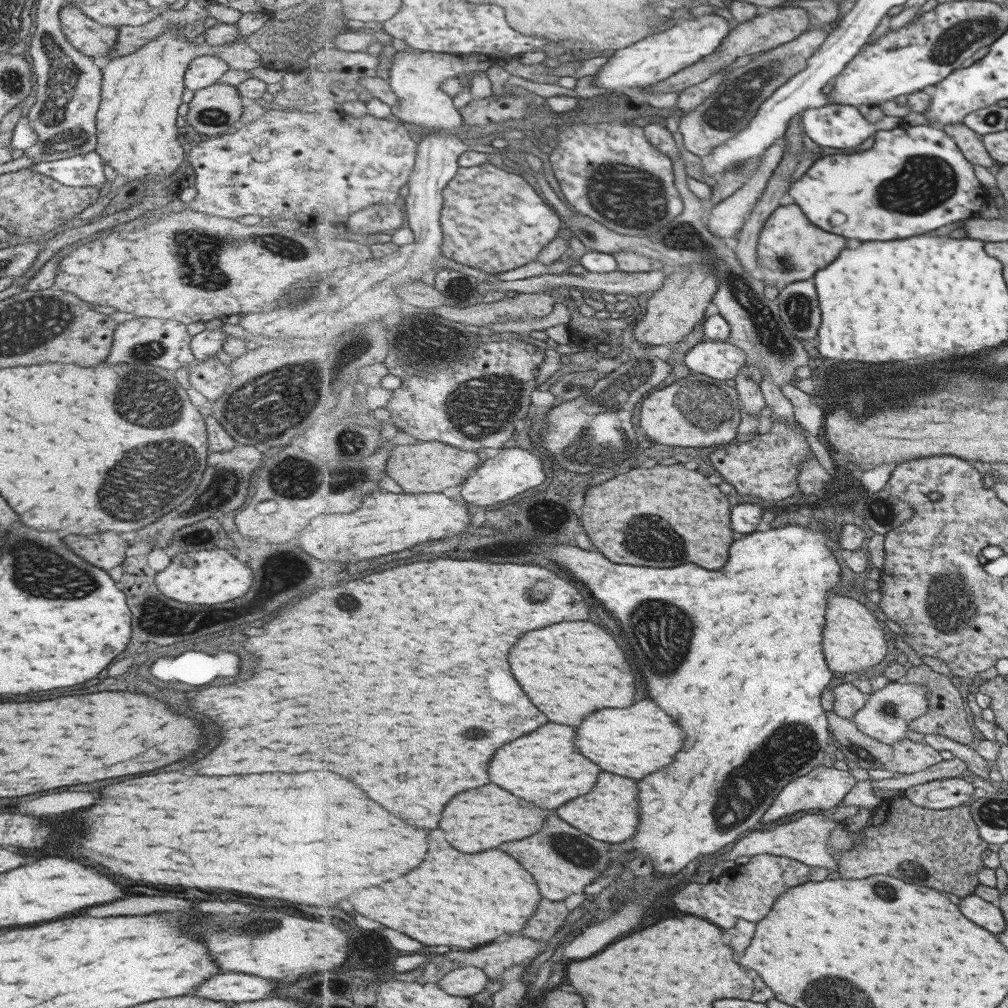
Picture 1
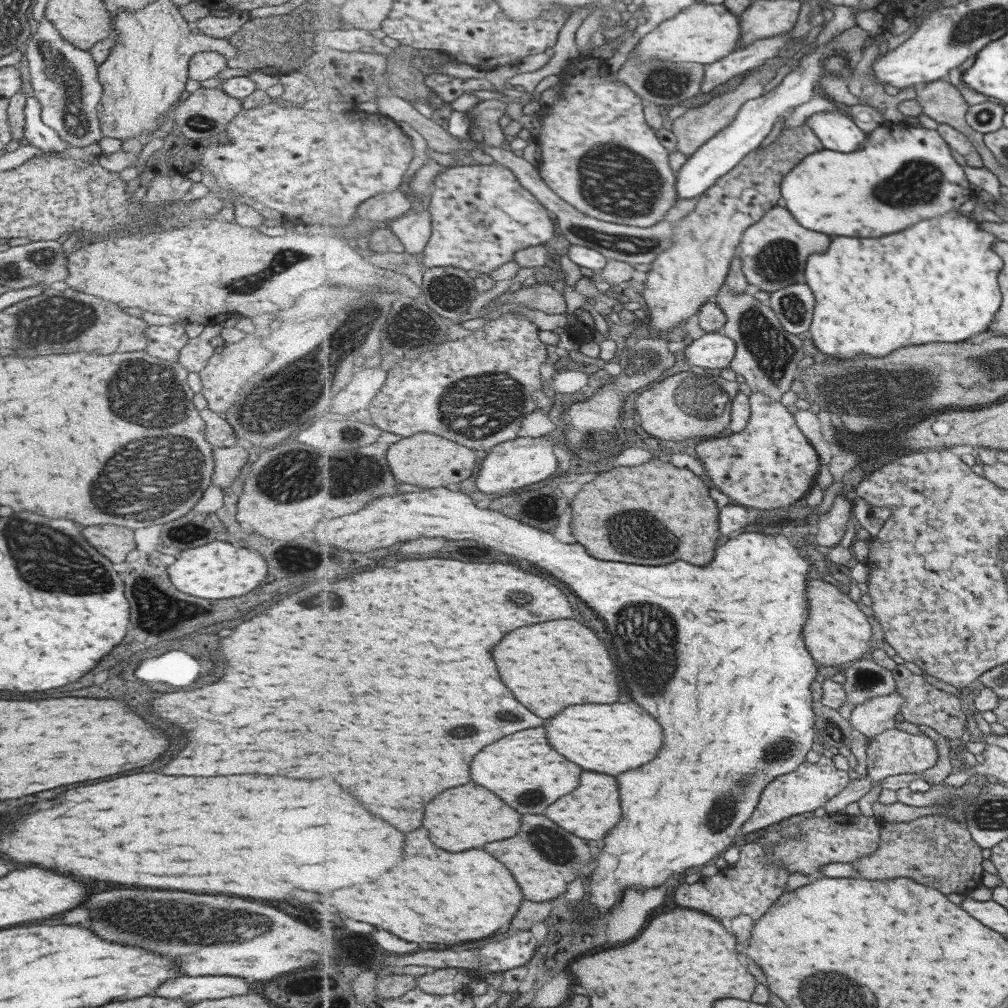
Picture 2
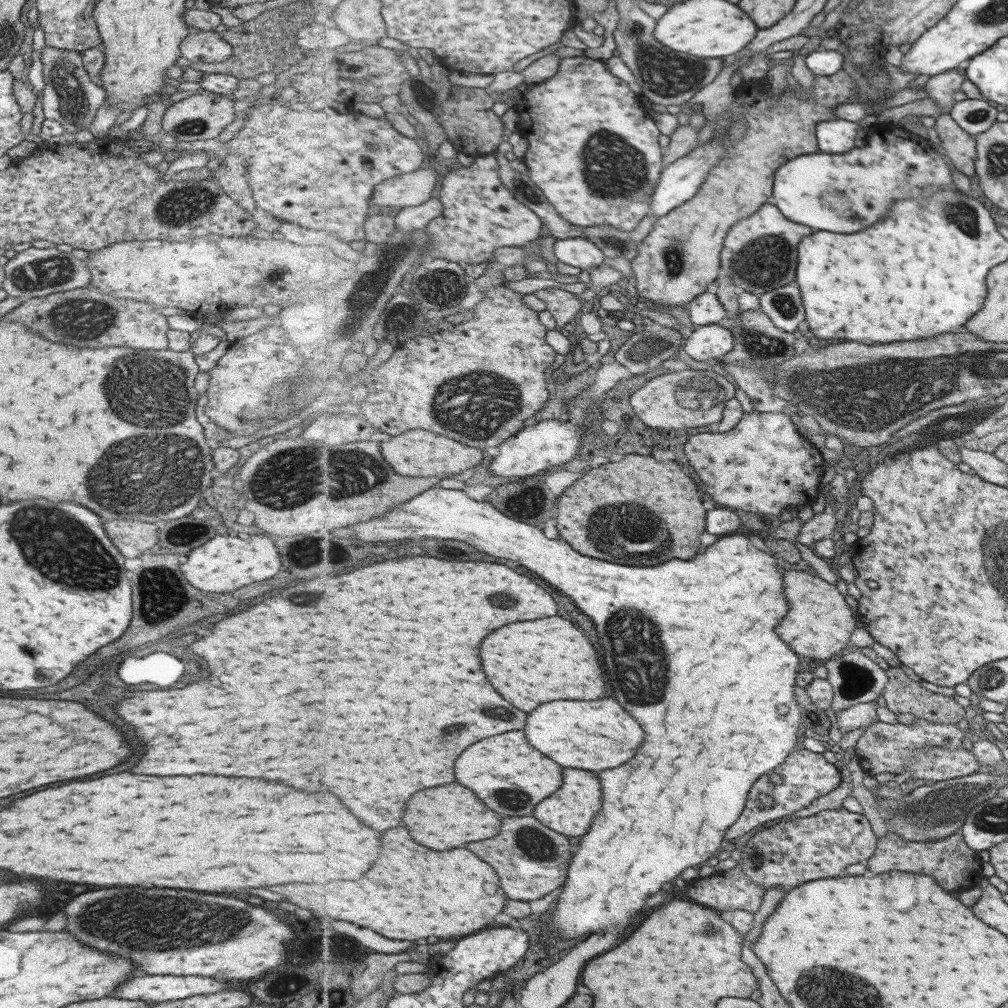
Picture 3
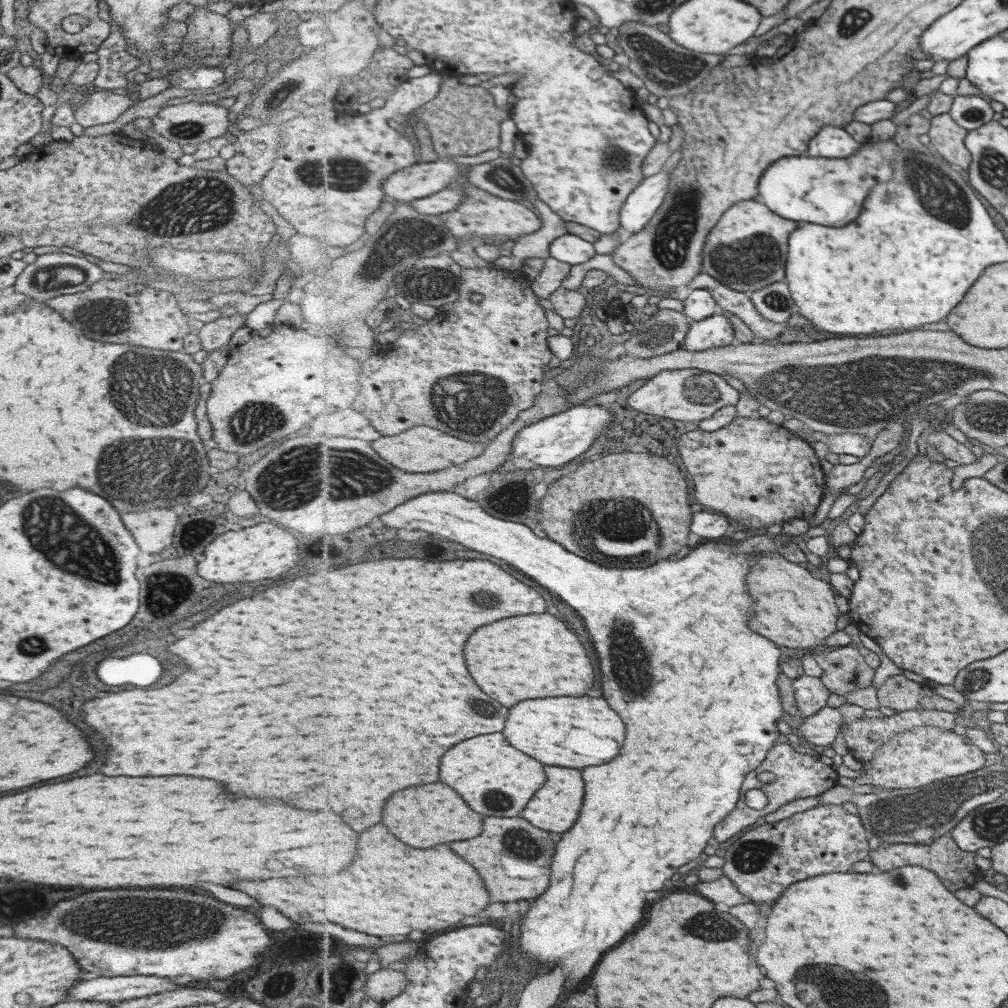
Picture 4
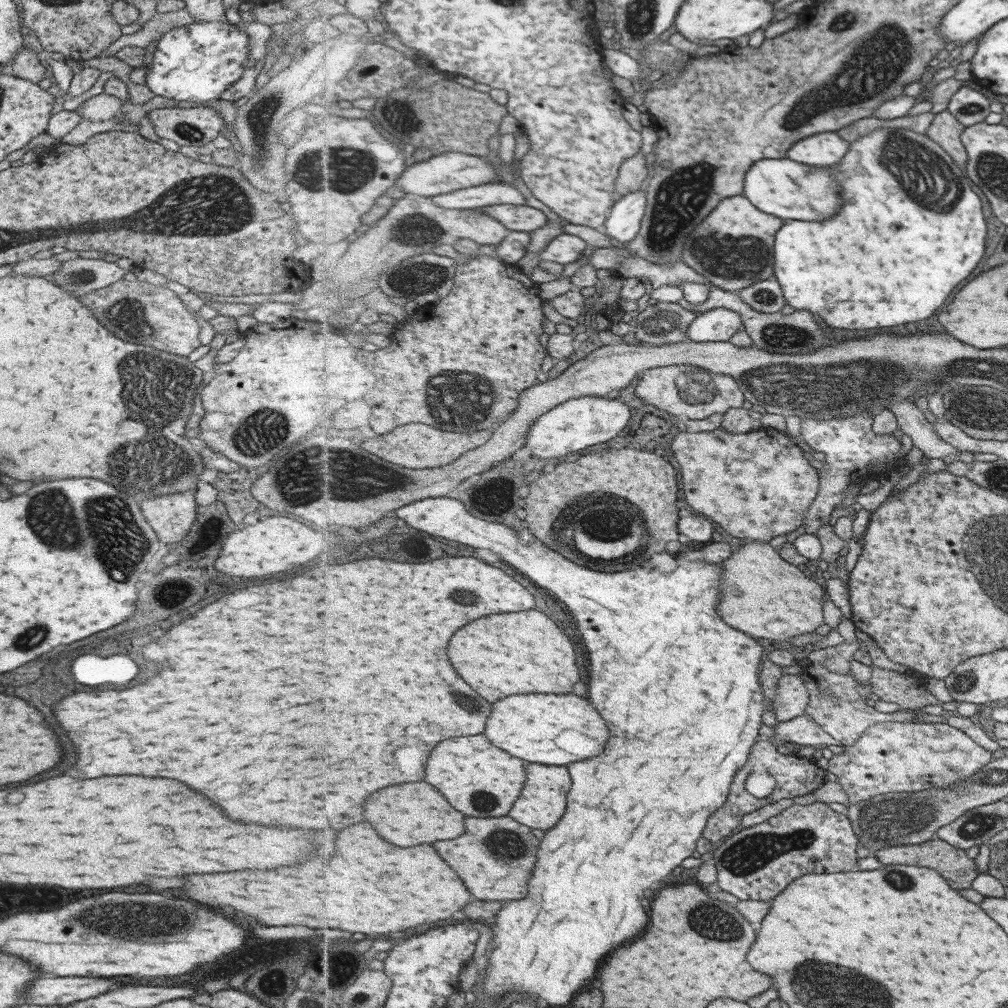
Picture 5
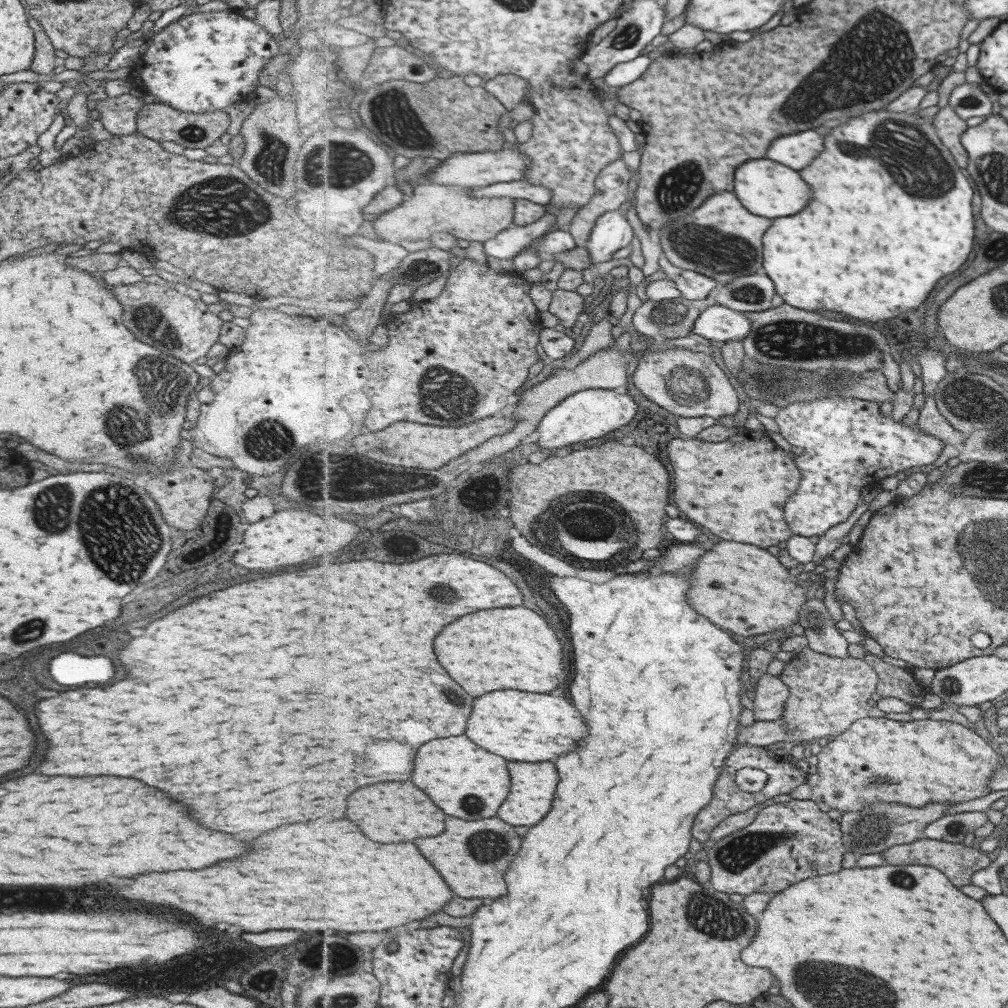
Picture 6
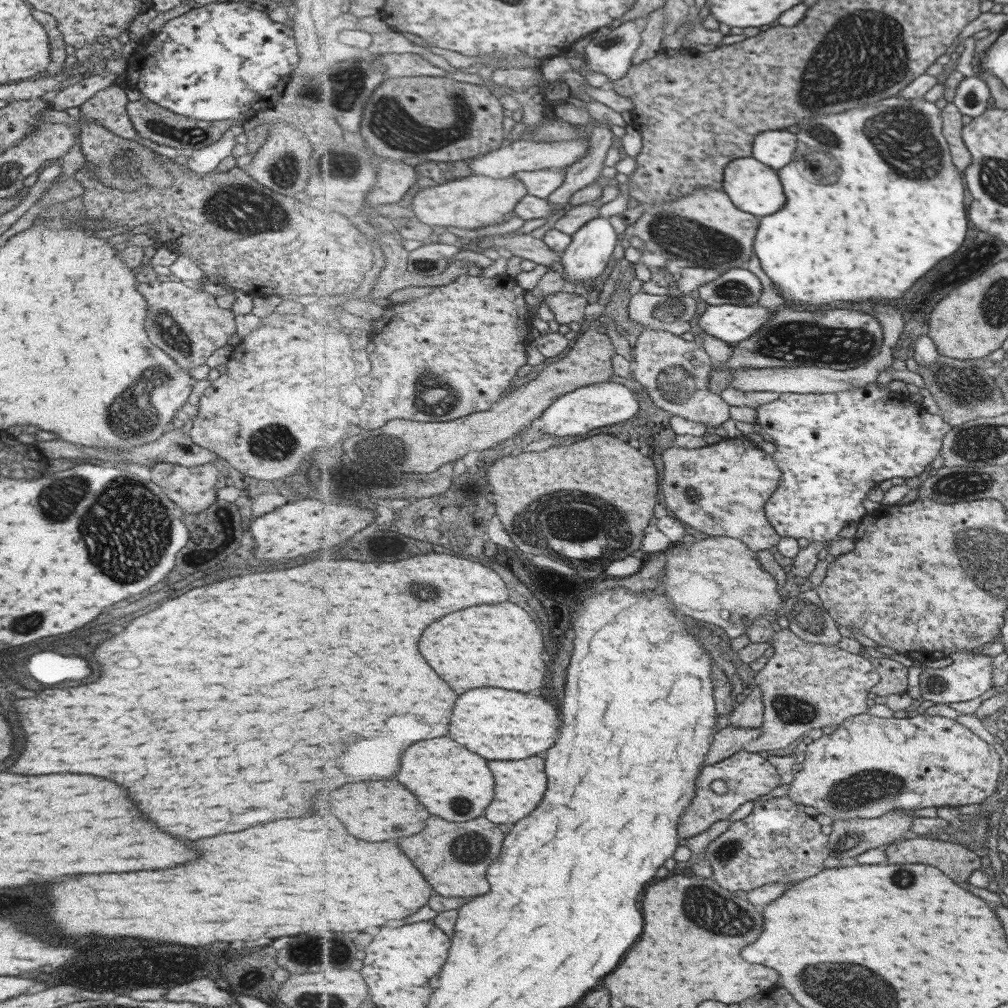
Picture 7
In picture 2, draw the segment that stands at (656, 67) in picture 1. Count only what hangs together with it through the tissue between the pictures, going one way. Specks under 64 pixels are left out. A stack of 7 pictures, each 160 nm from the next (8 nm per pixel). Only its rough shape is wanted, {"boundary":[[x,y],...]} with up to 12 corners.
{"boundary":[[693,2],[635,45],[644,62],[709,65],[741,44],[740,16]]}

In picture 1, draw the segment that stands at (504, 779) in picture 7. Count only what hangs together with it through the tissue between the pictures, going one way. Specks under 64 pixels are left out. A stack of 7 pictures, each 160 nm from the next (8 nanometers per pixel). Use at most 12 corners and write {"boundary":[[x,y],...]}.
{"boundary":[[603,772],[559,816],[597,840],[631,840],[639,782]]}

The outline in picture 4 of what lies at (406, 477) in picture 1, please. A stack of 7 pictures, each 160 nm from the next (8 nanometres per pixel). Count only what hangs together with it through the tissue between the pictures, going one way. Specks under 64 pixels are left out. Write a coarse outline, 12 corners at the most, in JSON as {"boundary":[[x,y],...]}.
{"boundary":[[419,426],[373,448],[403,471],[451,468],[484,443]]}

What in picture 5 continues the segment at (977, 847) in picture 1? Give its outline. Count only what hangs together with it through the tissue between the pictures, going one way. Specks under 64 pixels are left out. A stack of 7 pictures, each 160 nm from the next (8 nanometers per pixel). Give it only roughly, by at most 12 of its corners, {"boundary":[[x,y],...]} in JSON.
{"boundary":[[934,837],[875,851],[883,864],[937,868],[957,890],[980,875],[965,850]]}

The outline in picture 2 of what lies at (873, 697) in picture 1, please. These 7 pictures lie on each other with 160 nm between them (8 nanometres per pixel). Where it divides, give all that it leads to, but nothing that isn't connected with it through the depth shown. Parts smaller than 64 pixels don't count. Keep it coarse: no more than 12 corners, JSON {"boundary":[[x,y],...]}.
{"boundary":[[877,696],[853,709],[850,722],[865,737],[895,729],[905,698]]}

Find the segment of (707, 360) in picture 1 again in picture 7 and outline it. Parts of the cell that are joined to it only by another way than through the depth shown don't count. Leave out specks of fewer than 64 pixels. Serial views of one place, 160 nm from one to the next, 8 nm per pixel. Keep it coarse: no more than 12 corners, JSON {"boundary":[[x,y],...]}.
{"boundary":[[705,305],[703,332],[734,346],[757,334],[773,309]]}

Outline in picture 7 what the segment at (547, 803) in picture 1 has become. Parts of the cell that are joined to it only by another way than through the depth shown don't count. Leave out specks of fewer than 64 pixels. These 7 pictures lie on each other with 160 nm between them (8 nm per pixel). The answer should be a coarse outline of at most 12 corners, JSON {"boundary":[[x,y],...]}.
{"boundary":[[449,736],[413,744],[399,782],[429,812],[485,816],[489,760]]}

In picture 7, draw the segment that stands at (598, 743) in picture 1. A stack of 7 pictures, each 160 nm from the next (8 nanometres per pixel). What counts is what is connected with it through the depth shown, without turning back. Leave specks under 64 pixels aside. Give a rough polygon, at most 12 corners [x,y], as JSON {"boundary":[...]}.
{"boundary":[[475,688],[457,700],[451,738],[487,760],[557,744],[547,698]]}

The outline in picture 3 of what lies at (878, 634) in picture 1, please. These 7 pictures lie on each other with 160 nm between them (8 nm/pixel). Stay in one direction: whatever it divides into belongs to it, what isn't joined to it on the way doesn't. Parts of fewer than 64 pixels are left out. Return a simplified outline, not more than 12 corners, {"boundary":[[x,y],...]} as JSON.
{"boundary":[[787,570],[781,636],[801,656],[850,651],[852,601],[817,574]]}

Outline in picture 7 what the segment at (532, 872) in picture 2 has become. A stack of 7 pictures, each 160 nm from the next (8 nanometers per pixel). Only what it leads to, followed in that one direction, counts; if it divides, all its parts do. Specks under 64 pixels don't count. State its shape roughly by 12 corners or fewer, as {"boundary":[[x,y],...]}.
{"boundary":[[485,816],[429,820],[401,848],[443,896],[491,892],[505,834]]}

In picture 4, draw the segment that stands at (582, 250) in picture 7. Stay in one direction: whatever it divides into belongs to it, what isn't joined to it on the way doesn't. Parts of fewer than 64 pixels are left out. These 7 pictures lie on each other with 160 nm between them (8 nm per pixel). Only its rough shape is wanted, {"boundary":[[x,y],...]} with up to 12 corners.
{"boundary":[[673,171],[647,177],[620,213],[621,226],[637,234],[668,195]]}

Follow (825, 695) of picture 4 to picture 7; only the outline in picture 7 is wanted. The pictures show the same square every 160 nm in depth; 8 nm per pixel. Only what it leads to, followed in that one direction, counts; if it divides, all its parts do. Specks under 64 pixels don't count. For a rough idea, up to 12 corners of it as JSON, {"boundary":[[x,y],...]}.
{"boundary":[[756,684],[729,718],[731,728],[762,728],[763,692]]}

